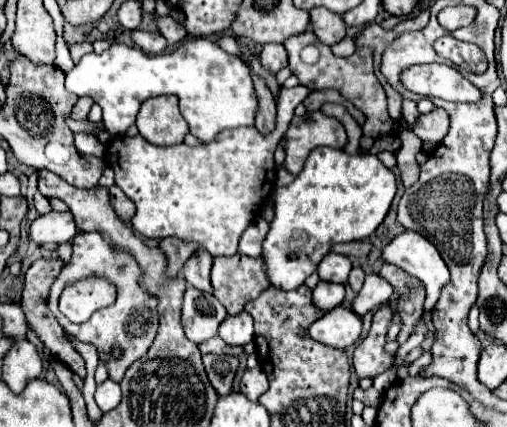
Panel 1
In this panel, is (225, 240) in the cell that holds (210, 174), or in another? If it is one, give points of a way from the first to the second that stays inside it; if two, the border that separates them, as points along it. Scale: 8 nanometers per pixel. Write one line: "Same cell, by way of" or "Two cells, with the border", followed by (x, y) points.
Same cell, by way of (210, 190)

